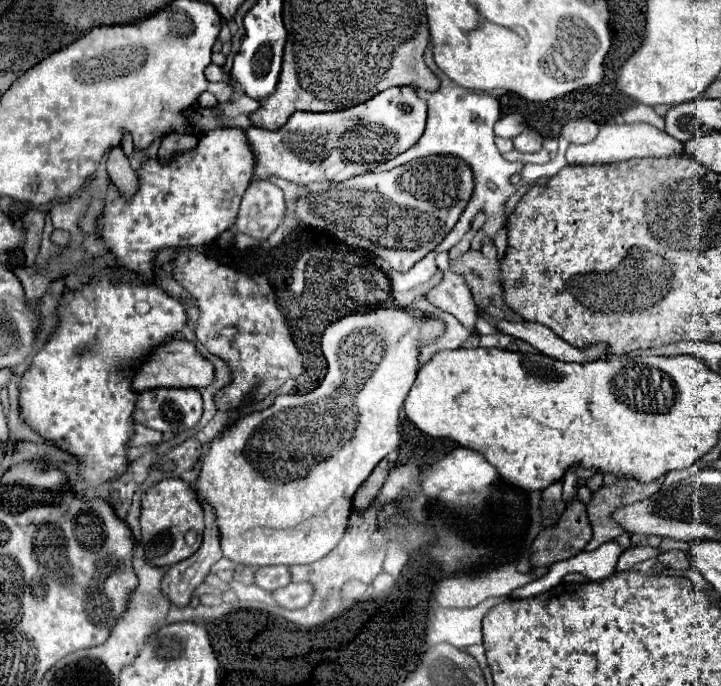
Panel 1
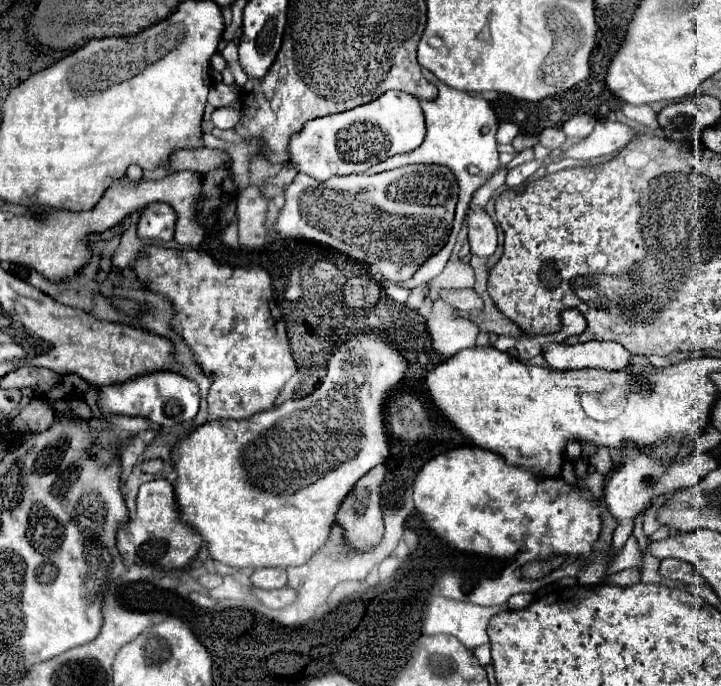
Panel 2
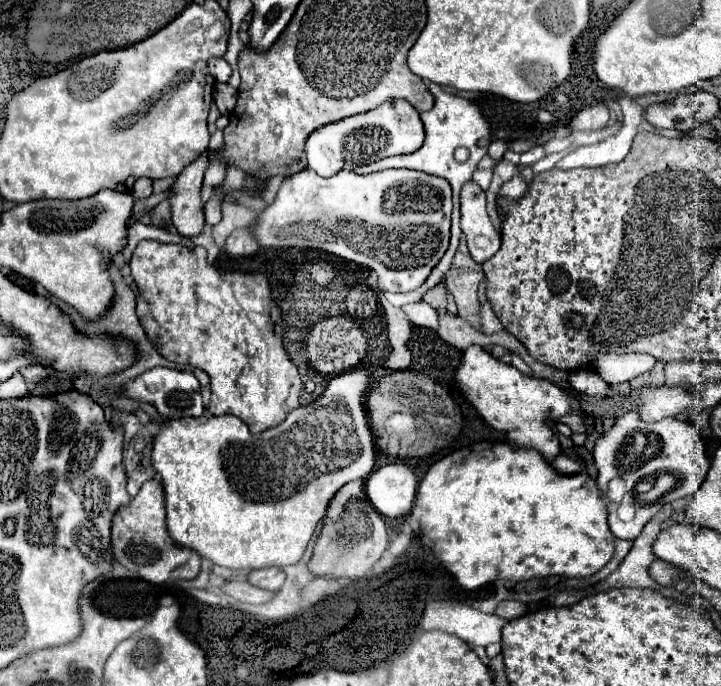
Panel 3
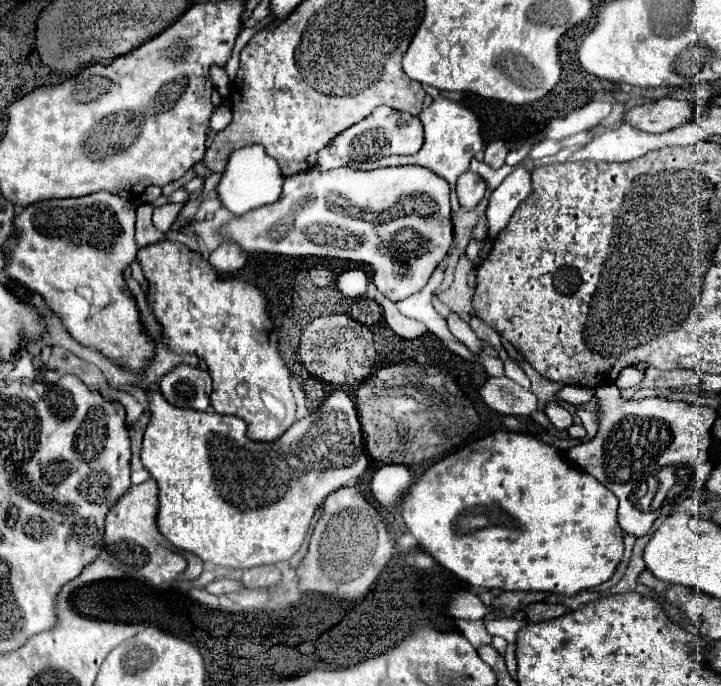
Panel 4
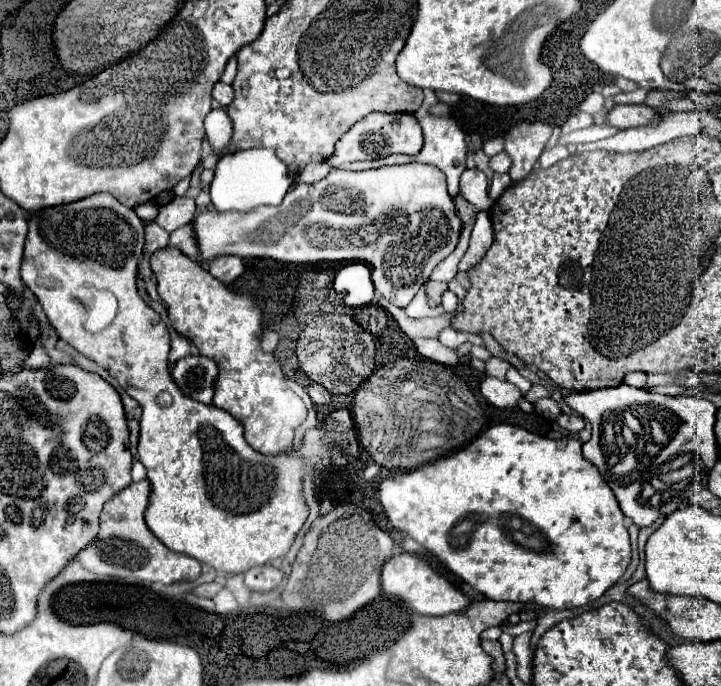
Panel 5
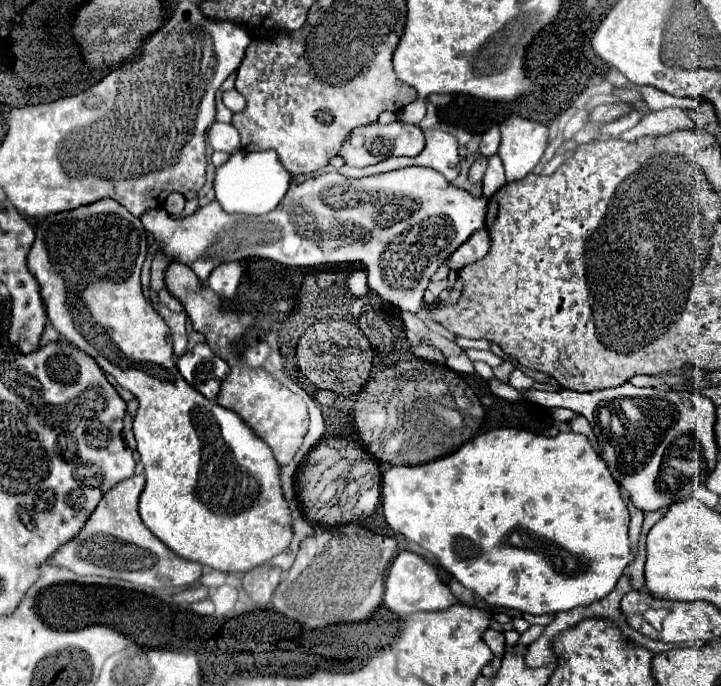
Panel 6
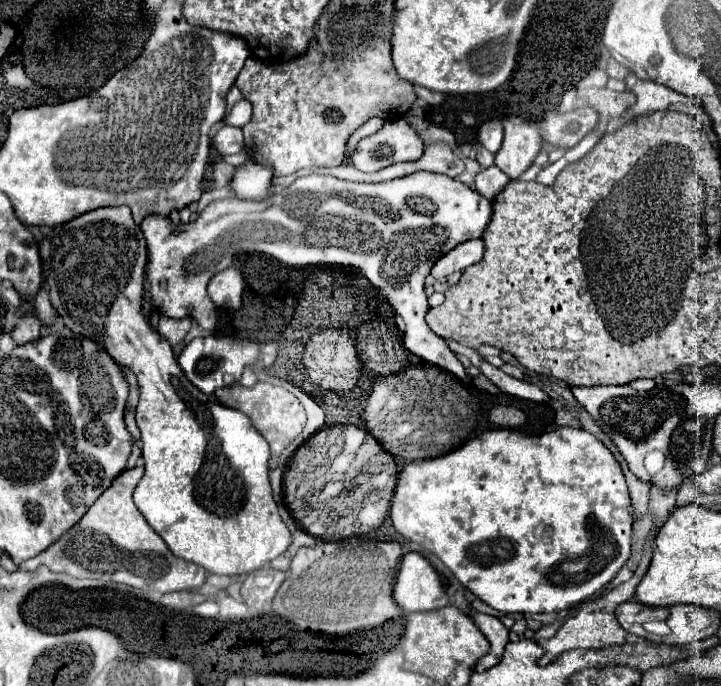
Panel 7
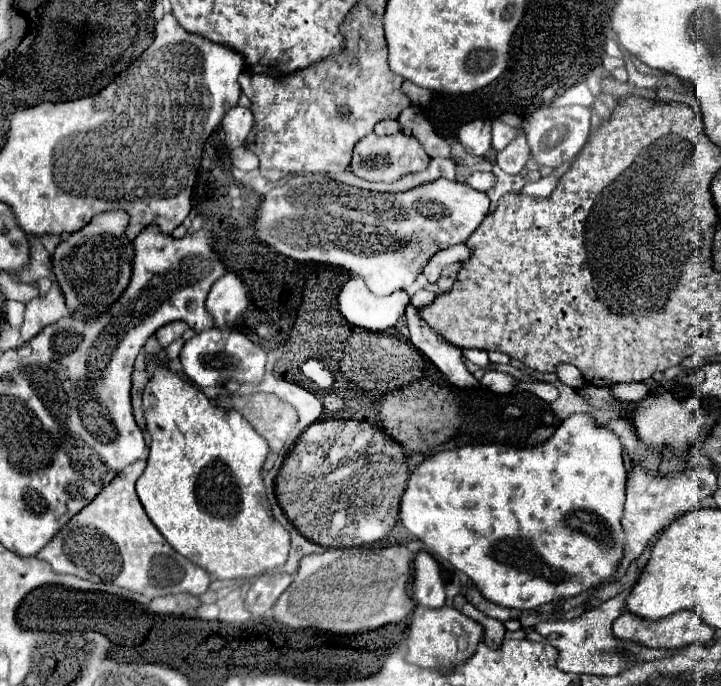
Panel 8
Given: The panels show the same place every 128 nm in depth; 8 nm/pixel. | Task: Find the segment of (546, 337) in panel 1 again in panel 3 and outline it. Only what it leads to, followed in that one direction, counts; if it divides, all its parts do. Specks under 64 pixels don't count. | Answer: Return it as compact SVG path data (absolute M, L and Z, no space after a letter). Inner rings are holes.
M604 354L596 356L594 370L608 382L608 384L620 384L630 382L632 378L642 376L644 372L650 372L658 360L650 354Z

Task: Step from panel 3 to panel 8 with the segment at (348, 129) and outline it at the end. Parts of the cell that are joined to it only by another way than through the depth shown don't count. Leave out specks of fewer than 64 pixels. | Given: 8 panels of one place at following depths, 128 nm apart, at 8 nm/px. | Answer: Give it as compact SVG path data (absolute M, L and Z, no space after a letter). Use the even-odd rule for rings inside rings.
M368 134L362 140L358 140L358 144L354 146L350 170L358 178L364 178L370 182L396 182L410 172L424 170L428 162L430 162L430 156L422 148L422 144L410 134L394 134L394 136Z

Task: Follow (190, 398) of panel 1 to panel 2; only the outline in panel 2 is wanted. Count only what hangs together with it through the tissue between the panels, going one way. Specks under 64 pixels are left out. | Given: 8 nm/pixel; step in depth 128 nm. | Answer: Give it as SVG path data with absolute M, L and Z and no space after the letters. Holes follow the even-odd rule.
M150 372L146 376L138 376L126 380L124 384L112 384L100 388L98 408L104 414L126 414L126 416L142 416L160 426L176 426L182 422L192 422L198 414L200 392L194 380L180 376L178 372Z

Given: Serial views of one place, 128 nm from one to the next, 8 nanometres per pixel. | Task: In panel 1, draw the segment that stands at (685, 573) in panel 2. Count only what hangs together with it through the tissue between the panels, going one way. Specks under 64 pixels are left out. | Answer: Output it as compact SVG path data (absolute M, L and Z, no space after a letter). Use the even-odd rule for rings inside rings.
M668 550L658 556L658 562L666 564L672 570L690 570L690 566L692 566L688 556L682 550Z

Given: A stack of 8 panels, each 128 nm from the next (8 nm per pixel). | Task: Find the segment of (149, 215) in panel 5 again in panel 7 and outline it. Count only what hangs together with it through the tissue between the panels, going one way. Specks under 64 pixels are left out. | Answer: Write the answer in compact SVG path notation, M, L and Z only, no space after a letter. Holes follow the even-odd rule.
M416 172L406 178L382 182L382 184L360 184L346 182L332 176L310 174L304 178L296 178L288 188L272 194L268 202L256 200L214 200L204 212L188 224L176 226L170 218L164 216L148 216L140 224L146 246L148 246L148 264L146 264L146 282L148 282L148 302L152 310L160 316L168 318L192 318L198 322L202 330L214 332L217 316L216 306L206 294L206 286L210 278L232 264L232 256L240 250L246 252L264 252L274 256L276 260L290 266L308 266L308 264L340 264L358 268L372 286L386 292L388 302L394 310L404 318L404 346L424 358L440 366L442 370L454 374L460 382L470 384L472 378L466 374L464 366L456 358L456 354L448 348L448 344L436 336L424 316L428 312L428 298L424 294L424 278L438 258L450 252L460 242L480 238L484 228L488 226L492 216L492 202L468 188L466 184L432 172Z

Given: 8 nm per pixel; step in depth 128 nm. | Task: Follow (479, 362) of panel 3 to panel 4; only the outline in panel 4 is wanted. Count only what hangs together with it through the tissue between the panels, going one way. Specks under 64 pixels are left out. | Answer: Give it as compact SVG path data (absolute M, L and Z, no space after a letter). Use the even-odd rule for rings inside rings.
M450 312L450 316L448 316L446 320L448 320L450 332L452 332L462 344L466 344L472 354L478 356L480 350L482 350L482 346L480 346L480 340L476 338L476 334L470 330L470 326L468 326L456 312Z

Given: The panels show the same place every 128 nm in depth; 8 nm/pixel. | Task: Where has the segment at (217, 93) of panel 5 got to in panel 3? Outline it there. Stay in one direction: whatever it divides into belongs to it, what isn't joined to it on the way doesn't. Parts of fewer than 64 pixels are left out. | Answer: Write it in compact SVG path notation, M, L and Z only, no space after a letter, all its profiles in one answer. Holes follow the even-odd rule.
M224 58L208 60L208 70L216 78L216 82L228 82L230 74L232 74L232 68L228 66L228 62Z

